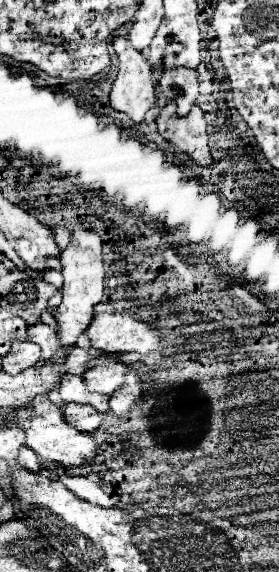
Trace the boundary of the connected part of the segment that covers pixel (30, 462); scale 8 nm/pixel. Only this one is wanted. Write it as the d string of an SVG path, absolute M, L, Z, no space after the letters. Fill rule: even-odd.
M22 446L20 452L18 452L18 458L16 458L16 466L28 470L28 472L40 472L40 466L38 466L38 456L28 448L28 446Z

